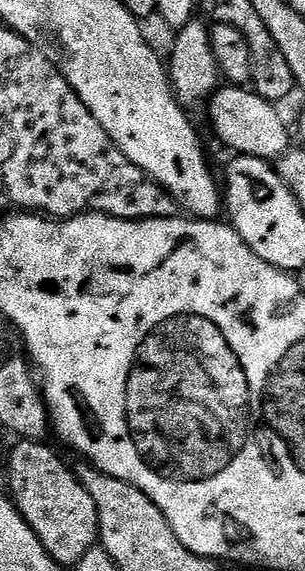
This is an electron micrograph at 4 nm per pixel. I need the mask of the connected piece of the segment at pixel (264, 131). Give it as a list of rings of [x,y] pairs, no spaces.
[[[221,86],[208,100],[206,110],[217,137],[236,155],[249,155],[275,161],[289,150],[288,127],[280,116],[281,108],[270,100],[264,100],[247,86]]]

